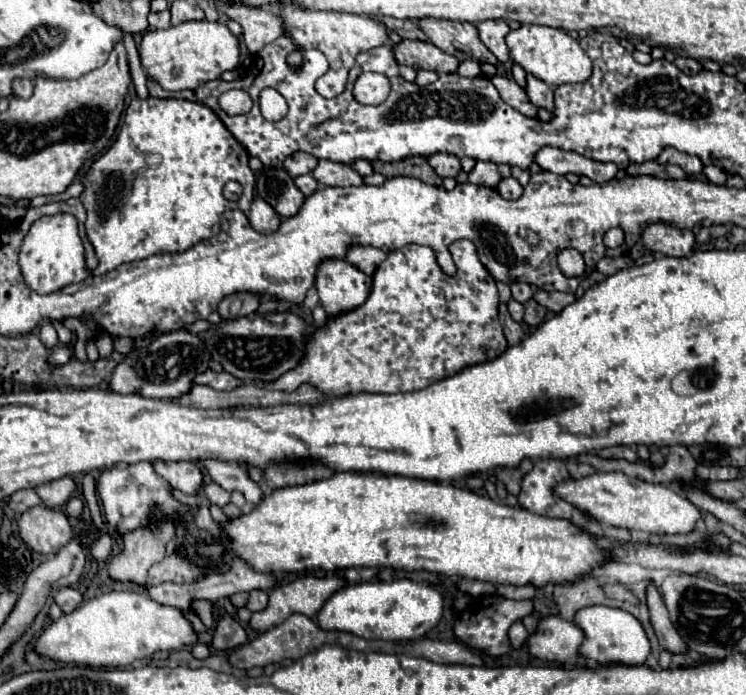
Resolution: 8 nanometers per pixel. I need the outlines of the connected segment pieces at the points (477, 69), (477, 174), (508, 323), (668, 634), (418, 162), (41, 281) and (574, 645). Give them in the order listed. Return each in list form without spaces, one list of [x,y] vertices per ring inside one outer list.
[[[467,59],[467,61],[463,61],[459,65],[457,73],[463,75],[463,77],[479,77],[481,75],[481,65],[477,61],[473,61],[473,59]]]
[[[479,161],[475,165],[475,169],[469,173],[469,183],[475,185],[485,185],[495,189],[501,181],[501,177],[509,177],[511,175],[511,167],[509,165],[499,165],[499,163],[485,163]]]
[[[503,303],[499,305],[499,321],[501,321],[501,327],[505,331],[505,337],[507,337],[507,345],[509,347],[517,345],[525,337],[523,327],[511,319],[511,315],[507,311],[507,305],[503,305]]]
[[[651,585],[647,591],[647,601],[649,601],[649,611],[651,611],[651,625],[659,637],[659,643],[665,651],[669,651],[671,655],[675,653],[687,653],[687,645],[685,641],[681,641],[679,633],[675,631],[671,619],[669,619],[669,611],[665,609],[657,587]]]
[[[407,157],[397,163],[373,161],[373,169],[385,177],[405,175],[405,177],[417,177],[417,179],[425,181],[427,185],[437,185],[437,187],[443,185],[443,179],[437,177],[437,173],[433,173],[433,167],[427,163],[425,157]]]
[[[59,213],[59,215],[47,215],[37,219],[29,233],[25,235],[21,243],[21,255],[19,255],[19,265],[21,265],[21,275],[25,277],[25,283],[41,295],[55,293],[63,289],[65,285],[83,281],[85,277],[93,275],[87,271],[85,263],[85,247],[79,237],[77,229],[77,219],[69,213]]]
[[[545,617],[539,623],[537,633],[529,635],[527,649],[533,657],[561,663],[561,665],[575,665],[581,657],[579,647],[585,635],[581,627],[573,621],[565,621],[561,617]]]

